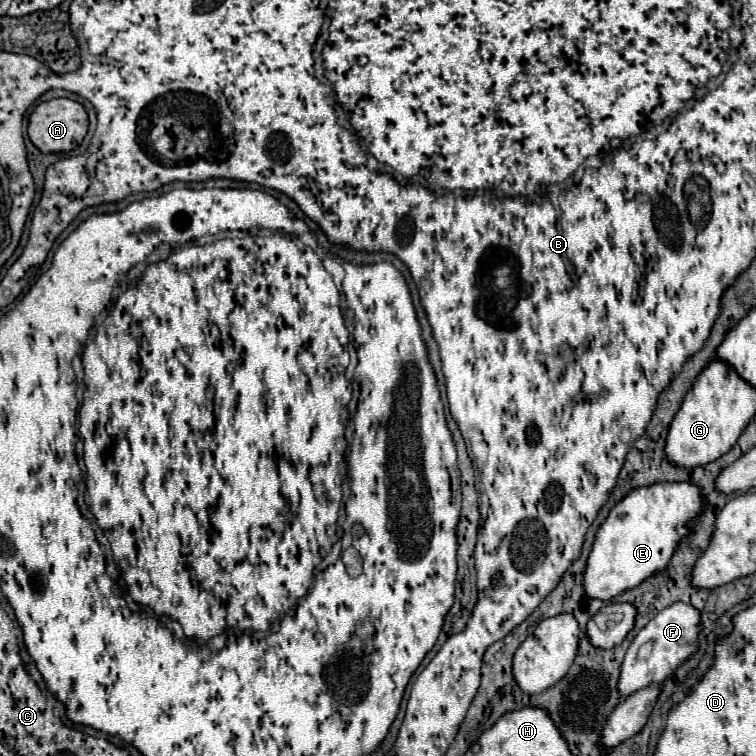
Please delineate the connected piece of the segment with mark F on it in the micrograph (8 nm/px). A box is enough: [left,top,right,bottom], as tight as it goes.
[617,603,699,699]

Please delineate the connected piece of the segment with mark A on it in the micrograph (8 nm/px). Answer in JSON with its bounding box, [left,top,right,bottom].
[27,97,89,153]

